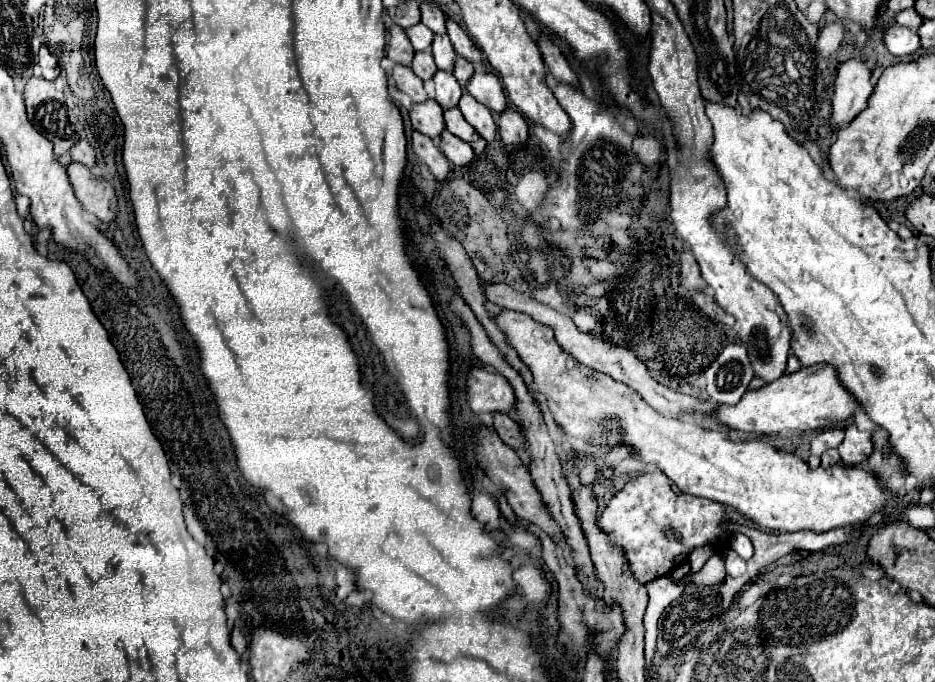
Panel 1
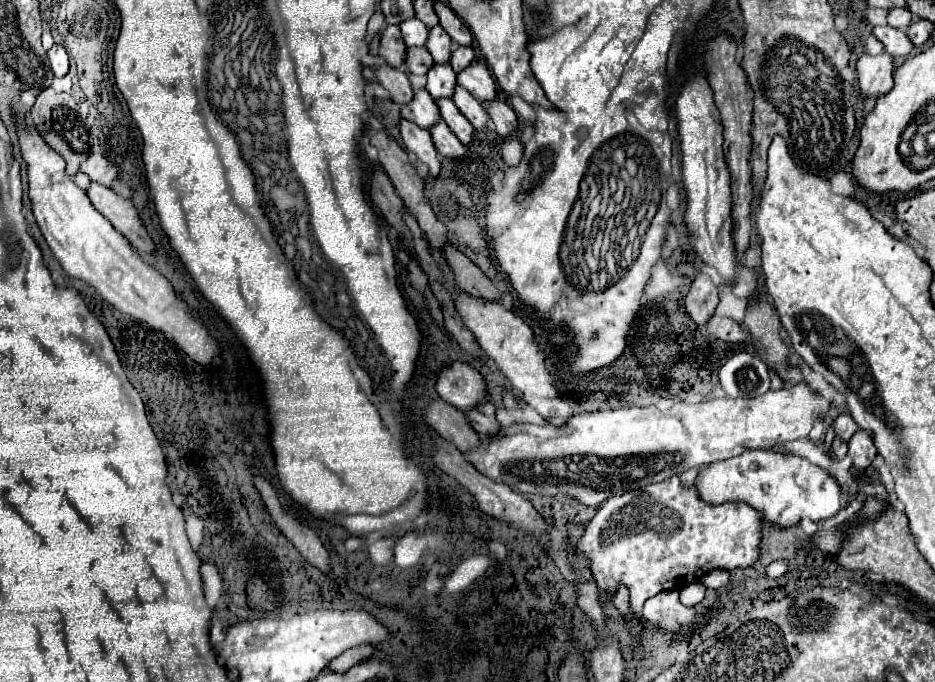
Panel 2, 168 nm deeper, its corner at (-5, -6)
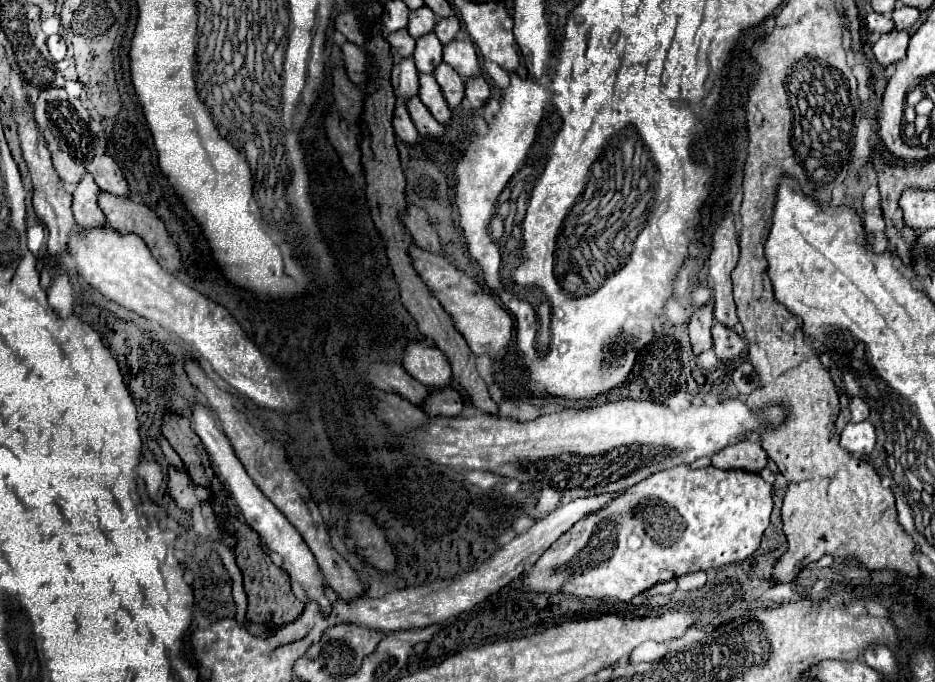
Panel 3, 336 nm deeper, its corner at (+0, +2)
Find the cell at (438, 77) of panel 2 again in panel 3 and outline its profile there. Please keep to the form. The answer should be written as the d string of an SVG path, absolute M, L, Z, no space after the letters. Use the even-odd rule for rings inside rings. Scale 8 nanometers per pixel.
M431 32L431 34L427 34L427 36L417 40L417 48L415 48L413 60L415 60L417 68L419 68L419 72L433 74L433 70L443 62L441 54L443 54L443 44Z

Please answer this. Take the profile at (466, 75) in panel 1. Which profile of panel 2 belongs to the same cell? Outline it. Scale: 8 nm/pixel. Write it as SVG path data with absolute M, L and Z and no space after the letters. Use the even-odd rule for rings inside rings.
M454 44L452 48L452 56L450 56L450 64L456 72L464 70L466 66L470 66L474 60L474 50L472 46L460 46L460 44Z

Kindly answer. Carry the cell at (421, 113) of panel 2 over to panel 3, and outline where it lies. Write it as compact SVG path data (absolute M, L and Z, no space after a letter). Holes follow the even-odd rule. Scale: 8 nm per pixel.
M405 58L399 66L393 68L391 82L397 100L407 102L409 98L415 98L419 94L419 70L413 58Z

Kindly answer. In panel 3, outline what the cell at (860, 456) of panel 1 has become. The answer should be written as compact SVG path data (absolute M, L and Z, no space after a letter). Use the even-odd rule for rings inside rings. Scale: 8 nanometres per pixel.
M859 422L859 424L847 424L847 428L841 434L841 446L851 454L867 456L875 448L875 428L871 422Z

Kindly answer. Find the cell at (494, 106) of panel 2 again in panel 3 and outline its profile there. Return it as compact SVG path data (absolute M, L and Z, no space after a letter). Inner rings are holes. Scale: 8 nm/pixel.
M479 76L479 78L469 78L469 80L465 82L465 94L467 94L467 100L471 102L471 106L473 106L475 110L479 110L479 108L491 98L491 88L489 88L489 84L485 82L483 76Z

